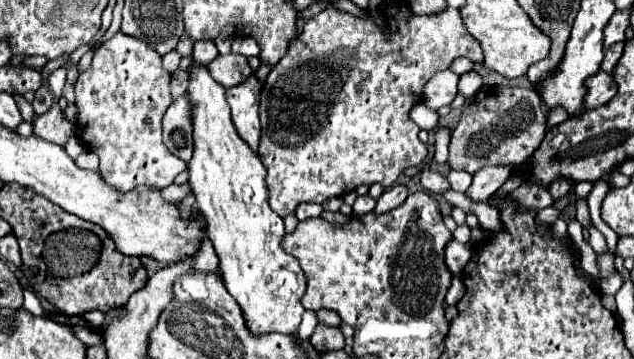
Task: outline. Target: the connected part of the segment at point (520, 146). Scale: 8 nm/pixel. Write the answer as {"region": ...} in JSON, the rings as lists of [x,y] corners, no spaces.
{"region":[[[485,86],[465,104],[461,120],[451,134],[447,162],[451,170],[465,170],[469,174],[483,166],[523,164],[545,138],[545,122],[541,98],[533,88]]]}

